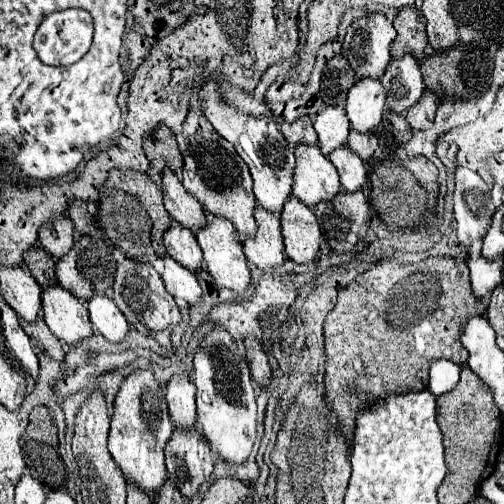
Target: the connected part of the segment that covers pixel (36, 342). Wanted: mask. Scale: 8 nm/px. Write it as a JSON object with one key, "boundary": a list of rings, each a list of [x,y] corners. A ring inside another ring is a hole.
{"boundary":[[[39,316],[35,322],[23,322],[23,320],[21,320],[21,328],[29,334],[29,340],[31,340],[35,352],[39,352],[39,348],[45,348],[53,358],[63,360],[63,356],[65,356],[63,346],[61,346],[61,342],[53,336],[53,332],[47,328],[47,324],[43,322],[41,316]]]}

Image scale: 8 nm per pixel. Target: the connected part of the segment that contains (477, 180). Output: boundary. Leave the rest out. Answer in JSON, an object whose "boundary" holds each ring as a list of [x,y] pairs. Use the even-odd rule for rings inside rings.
{"boundary":[[[465,166],[455,170],[455,192],[453,192],[453,212],[457,220],[457,236],[465,248],[481,240],[495,214],[495,206],[489,196],[489,186],[479,174]]]}

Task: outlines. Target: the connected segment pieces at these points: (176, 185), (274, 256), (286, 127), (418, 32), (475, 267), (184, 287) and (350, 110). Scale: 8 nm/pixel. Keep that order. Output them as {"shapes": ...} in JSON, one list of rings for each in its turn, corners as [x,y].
{"shapes":[[[[167,166],[163,168],[163,202],[169,216],[181,226],[193,232],[205,226],[203,206],[183,188],[177,174],[173,174]]],[[[255,204],[255,222],[257,222],[255,236],[243,242],[243,252],[247,256],[249,266],[261,270],[281,266],[285,260],[285,246],[281,238],[279,216],[265,212],[265,208]]],[[[303,116],[301,120],[295,122],[283,122],[281,124],[281,132],[287,138],[287,142],[295,142],[295,144],[315,144],[317,142],[317,134],[313,130],[313,122],[309,116]]],[[[417,6],[401,8],[401,12],[393,20],[393,26],[397,30],[397,36],[393,40],[391,56],[399,58],[403,54],[411,54],[417,60],[423,58],[427,48],[427,32],[421,10]]],[[[479,254],[479,258],[467,258],[469,270],[471,270],[471,284],[477,298],[487,298],[495,286],[503,282],[503,260],[501,258],[485,258]]],[[[161,256],[165,268],[163,268],[163,282],[165,282],[165,288],[167,292],[175,298],[179,310],[181,310],[181,324],[177,324],[177,328],[173,330],[173,344],[177,346],[183,332],[189,328],[189,316],[187,316],[187,310],[191,304],[199,304],[201,300],[201,286],[195,278],[193,272],[189,272],[185,266],[177,264],[171,256]]],[[[361,78],[347,92],[347,118],[359,132],[375,130],[383,118],[385,88],[379,80]]]]}

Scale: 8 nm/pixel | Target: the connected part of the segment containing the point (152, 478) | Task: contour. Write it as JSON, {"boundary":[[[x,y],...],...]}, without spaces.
{"boundary":[[[135,370],[123,382],[115,396],[111,428],[109,428],[109,452],[123,470],[123,476],[145,490],[151,500],[155,500],[157,490],[167,480],[165,470],[165,444],[173,432],[169,412],[165,406],[165,392],[155,380],[153,370]]]}

